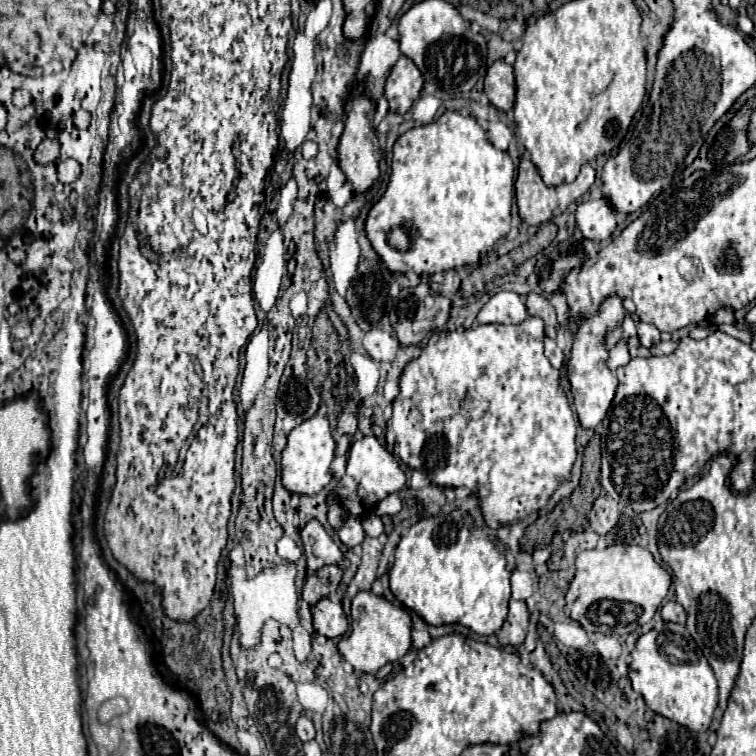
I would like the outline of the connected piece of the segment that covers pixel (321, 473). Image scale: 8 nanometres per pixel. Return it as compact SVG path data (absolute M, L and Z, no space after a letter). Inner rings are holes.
M312 416L288 434L288 444L282 452L282 484L296 494L318 494L332 480L332 460L336 442L326 416Z

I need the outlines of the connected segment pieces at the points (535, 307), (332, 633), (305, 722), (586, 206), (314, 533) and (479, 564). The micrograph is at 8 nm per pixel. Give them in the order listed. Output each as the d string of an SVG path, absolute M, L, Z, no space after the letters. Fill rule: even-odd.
M530 292L528 300L526 300L526 308L528 308L530 316L540 316L544 320L544 332L546 332L546 336L554 338L560 324L556 320L556 312L554 312L550 300L544 298L544 296L540 296L540 294L536 294L536 292Z
M322 598L314 610L314 628L326 638L340 638L348 632L348 617L342 610L342 604L334 604L328 598Z
M302 714L302 716L300 716L300 720L298 720L298 724L296 724L296 734L298 734L298 738L300 738L302 742L314 738L316 728L314 728L314 722L312 722L312 718L310 718L308 714Z
M608 198L598 200L586 200L578 204L576 210L576 224L584 238L590 238L594 242L610 238L610 234L616 230L616 212Z
M310 520L302 530L302 546L304 546L304 556L308 562L310 570L320 570L322 566L328 564L340 564L344 554L340 548L334 544L334 540L326 534L324 526L318 520Z
M452 510L450 514L428 516L410 526L410 530L402 536L396 558L390 568L390 590L406 608L414 610L432 626L442 624L462 624L474 630L480 636L496 634L508 614L508 600L510 600L510 570L508 570L508 556L504 544L498 538L476 538L470 526L462 520L462 510Z

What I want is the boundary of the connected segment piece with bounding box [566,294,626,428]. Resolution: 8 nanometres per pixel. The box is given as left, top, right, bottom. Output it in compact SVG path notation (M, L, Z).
M612 294L602 300L596 314L592 314L590 318L582 318L578 322L578 330L574 334L574 344L570 350L570 358L566 362L566 372L568 372L566 376L570 382L570 390L574 396L574 408L578 412L582 428L596 428L612 404L614 392L618 388L618 380L616 380L616 374L606 364L608 348L604 346L604 342L606 342L604 338L614 328L622 326L624 316L626 316L626 308L622 306L622 298Z

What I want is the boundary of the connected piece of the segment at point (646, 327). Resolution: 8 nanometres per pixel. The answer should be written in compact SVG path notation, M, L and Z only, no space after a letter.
M638 322L638 338L640 338L640 344L650 348L652 344L658 344L660 342L660 332L656 326L652 324L646 324L646 322Z

